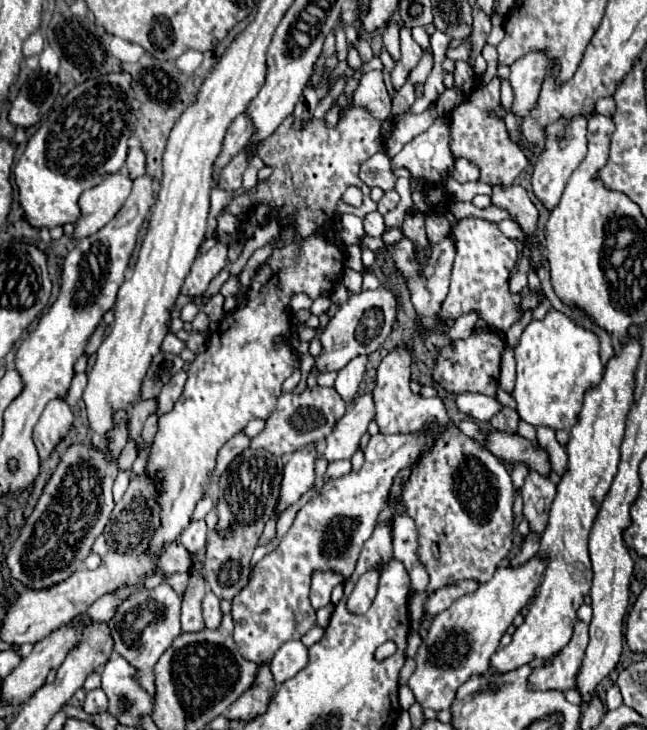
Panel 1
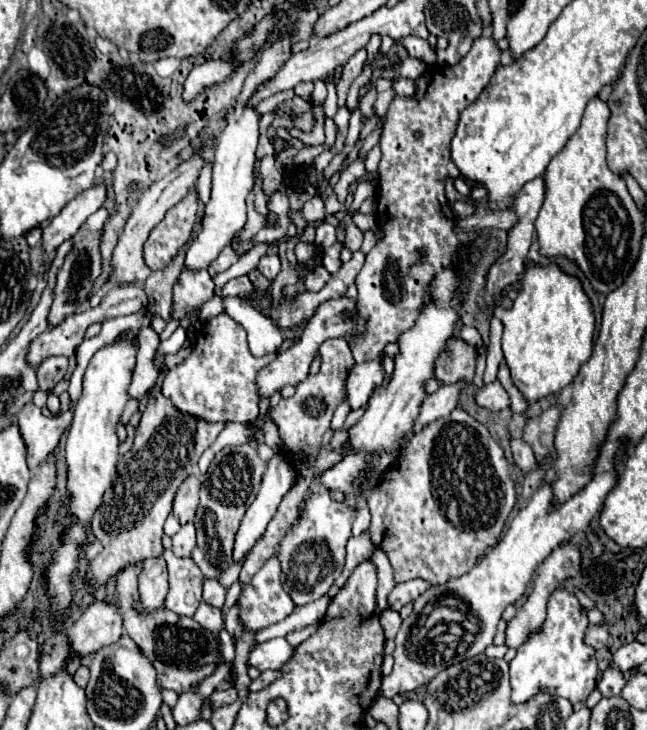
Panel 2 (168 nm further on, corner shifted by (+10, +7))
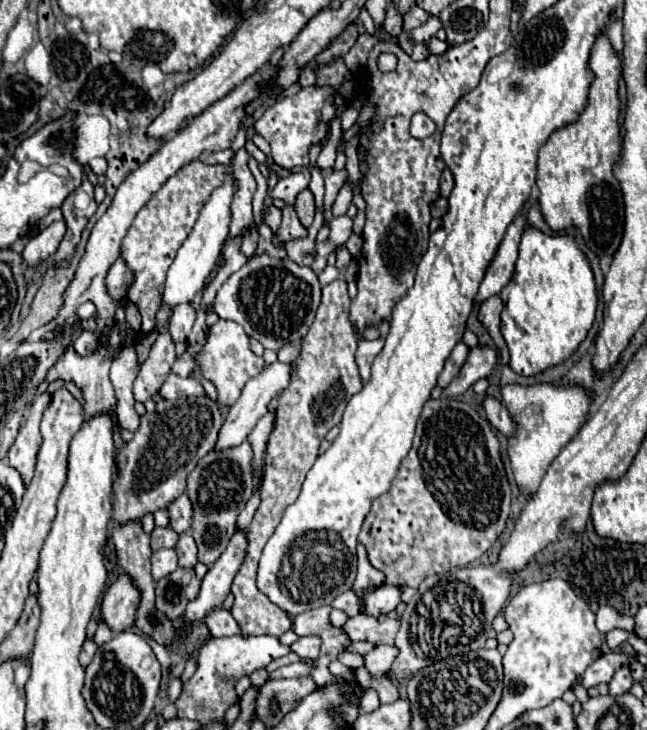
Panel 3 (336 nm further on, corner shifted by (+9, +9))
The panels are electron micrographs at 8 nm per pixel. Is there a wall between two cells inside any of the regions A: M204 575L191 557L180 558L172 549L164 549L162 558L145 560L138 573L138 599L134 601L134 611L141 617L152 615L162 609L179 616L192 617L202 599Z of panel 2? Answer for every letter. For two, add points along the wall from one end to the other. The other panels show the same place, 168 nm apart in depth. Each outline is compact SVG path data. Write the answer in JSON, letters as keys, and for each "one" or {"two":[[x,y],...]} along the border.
{"A":{"two":[[163,557],[167,568],[168,584],[164,608]]}}

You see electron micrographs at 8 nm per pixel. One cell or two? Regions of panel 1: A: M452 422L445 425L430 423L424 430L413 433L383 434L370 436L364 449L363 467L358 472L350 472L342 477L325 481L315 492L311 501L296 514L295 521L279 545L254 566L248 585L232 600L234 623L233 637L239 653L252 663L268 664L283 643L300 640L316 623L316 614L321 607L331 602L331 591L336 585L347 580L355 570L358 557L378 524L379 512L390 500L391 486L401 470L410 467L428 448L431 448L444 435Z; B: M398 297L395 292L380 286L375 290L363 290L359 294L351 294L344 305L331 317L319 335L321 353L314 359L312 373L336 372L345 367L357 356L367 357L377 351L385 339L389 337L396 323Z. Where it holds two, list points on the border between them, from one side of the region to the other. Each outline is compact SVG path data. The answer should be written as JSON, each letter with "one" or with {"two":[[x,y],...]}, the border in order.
{"A":{"two":[[344,579],[333,569],[317,569],[310,576],[308,599],[310,605],[315,610]]},"B":"one"}

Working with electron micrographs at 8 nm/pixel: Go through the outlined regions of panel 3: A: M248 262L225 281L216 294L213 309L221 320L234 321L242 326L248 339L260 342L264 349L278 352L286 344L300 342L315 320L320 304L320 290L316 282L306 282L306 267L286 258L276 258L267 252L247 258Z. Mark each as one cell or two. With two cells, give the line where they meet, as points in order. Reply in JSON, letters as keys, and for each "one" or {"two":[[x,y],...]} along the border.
{"A":"one"}

